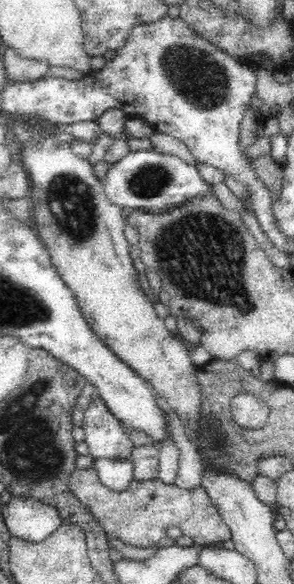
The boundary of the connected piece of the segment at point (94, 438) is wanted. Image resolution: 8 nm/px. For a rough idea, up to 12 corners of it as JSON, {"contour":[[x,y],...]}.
{"contour":[[95,395],[83,419],[93,461],[129,461],[125,425]]}

